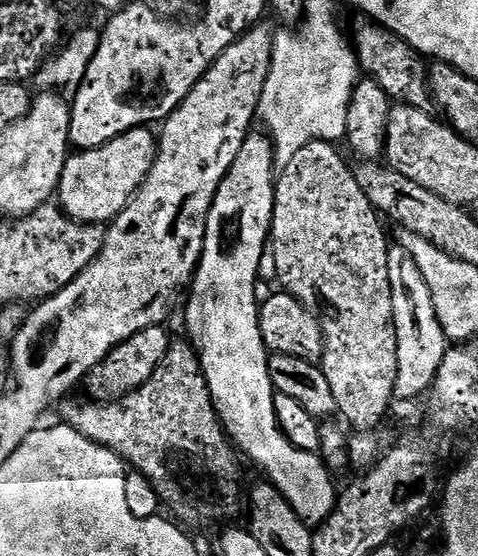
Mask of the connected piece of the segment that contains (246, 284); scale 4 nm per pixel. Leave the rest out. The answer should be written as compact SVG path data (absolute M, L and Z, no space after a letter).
M263 132L248 134L245 144L241 144L241 152L237 152L237 160L233 160L225 180L221 180L211 205L203 255L189 287L191 299L187 302L186 337L199 354L199 363L205 372L211 399L215 401L215 412L227 431L227 437L268 474L264 475L289 500L299 518L308 524L322 524L335 511L337 503L332 471L318 453L294 446L279 427L279 414L275 410L277 391L269 372L271 359L259 327L261 306L258 301L255 303L255 285L259 282L263 253L266 255L269 250L276 181L275 148L270 137Z

